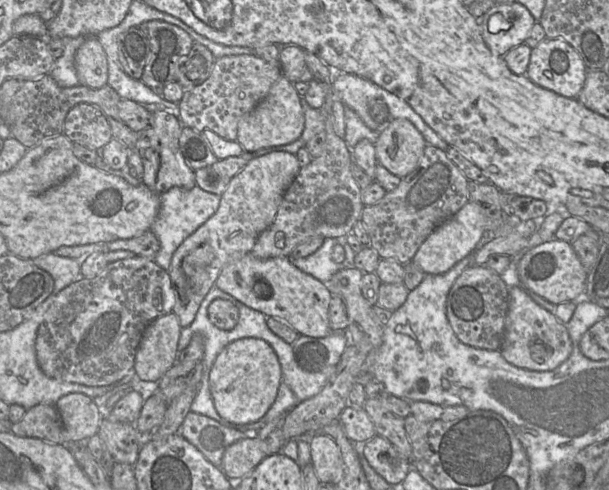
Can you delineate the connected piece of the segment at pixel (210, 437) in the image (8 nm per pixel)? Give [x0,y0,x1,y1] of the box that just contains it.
[178,411,253,469]

